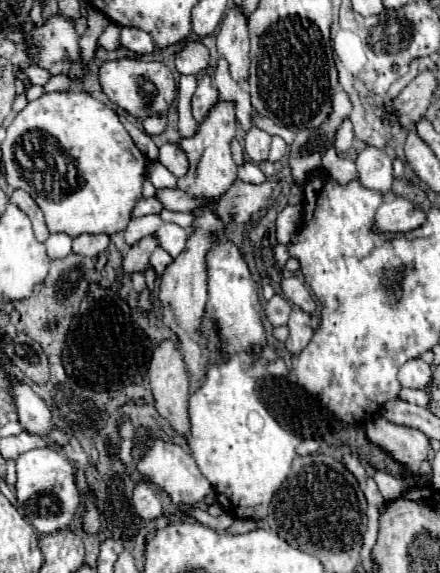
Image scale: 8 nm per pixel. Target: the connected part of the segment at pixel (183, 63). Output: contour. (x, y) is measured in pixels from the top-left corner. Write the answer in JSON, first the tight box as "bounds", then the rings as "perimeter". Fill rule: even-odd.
{"bounds":[176,39,210,75],"perimeter":[[[200,39],[186,41],[182,45],[182,49],[176,53],[176,69],[182,75],[188,75],[188,73],[198,75],[198,73],[206,71],[208,61],[210,61],[208,49],[206,49],[206,45]]]}

